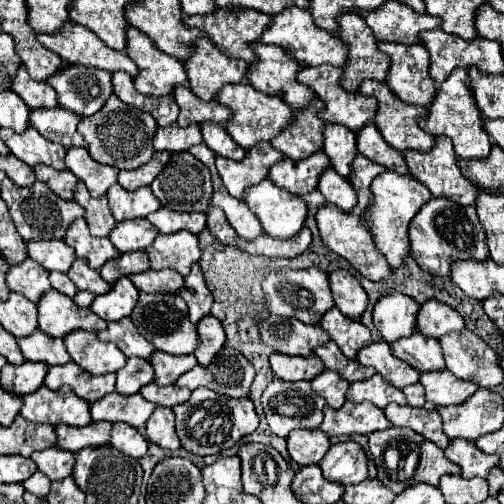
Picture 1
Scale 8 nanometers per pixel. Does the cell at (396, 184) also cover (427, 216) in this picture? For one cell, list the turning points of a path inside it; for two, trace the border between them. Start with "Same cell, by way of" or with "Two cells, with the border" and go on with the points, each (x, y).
Two cells, with the border (410, 255), (410, 238), (408, 235), (410, 221), (433, 196)

